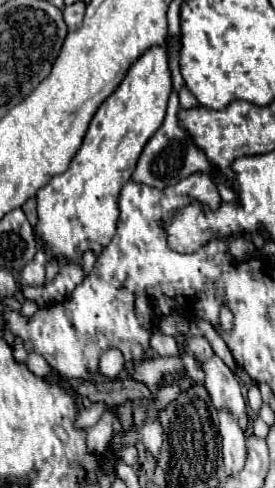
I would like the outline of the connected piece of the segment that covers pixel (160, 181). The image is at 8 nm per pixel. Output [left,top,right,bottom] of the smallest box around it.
[133,90,211,188]

